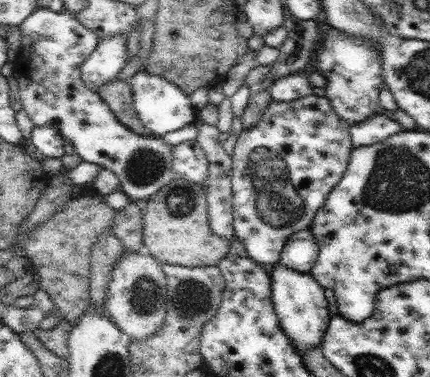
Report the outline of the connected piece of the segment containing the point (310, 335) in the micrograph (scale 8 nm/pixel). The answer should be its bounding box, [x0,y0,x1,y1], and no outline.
[269,263,330,350]

